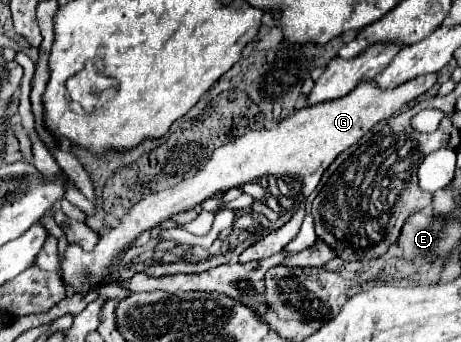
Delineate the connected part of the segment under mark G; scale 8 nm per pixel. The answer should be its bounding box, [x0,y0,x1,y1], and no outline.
[61,74,439,294]

